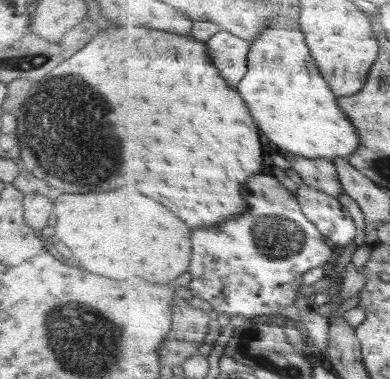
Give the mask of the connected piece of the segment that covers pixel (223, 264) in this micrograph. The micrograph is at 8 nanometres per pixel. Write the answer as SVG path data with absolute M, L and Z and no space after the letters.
M270 172L268 174L260 174L258 178L254 178L254 182L250 182L250 186L246 186L246 198L250 198L252 210L248 214L242 214L242 218L236 218L234 220L226 221L222 226L216 226L216 228L202 228L202 230L194 230L193 240L193 264L190 268L190 273L193 276L192 283L189 287L191 289L194 298L200 297L209 300L218 313L226 313L232 315L243 315L245 317L254 316L270 316L279 314L281 308L285 306L292 306L296 299L299 297L300 289L303 287L304 275L314 268L325 265L330 266L333 263L339 249L332 249L328 246L324 233L318 228L315 222L312 222L309 217L306 217L305 211L303 210L302 203L298 200L298 197L278 178L274 178Z

